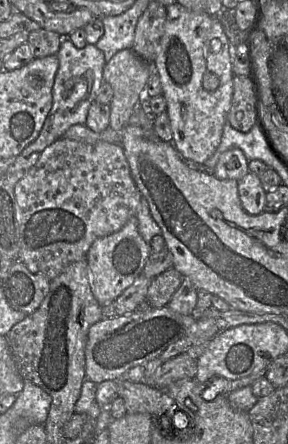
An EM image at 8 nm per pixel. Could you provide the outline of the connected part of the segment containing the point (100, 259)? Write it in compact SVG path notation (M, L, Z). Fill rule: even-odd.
M130 218L117 232L96 239L87 253L92 291L101 306L107 305L142 274L144 265L152 253L151 246L138 231L137 218Z

